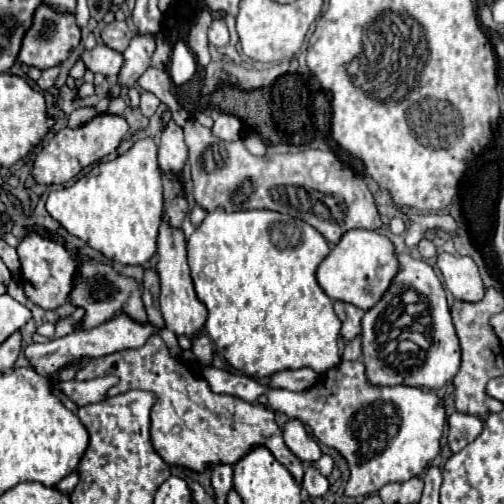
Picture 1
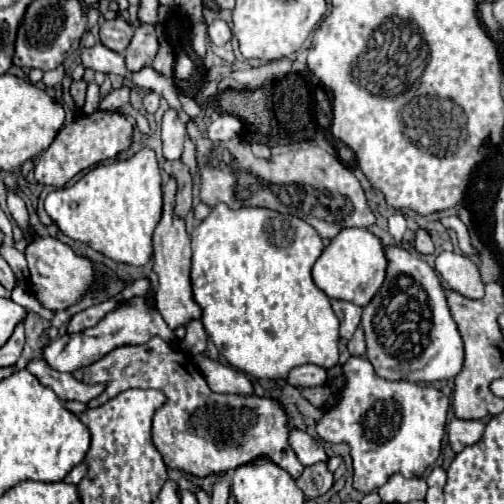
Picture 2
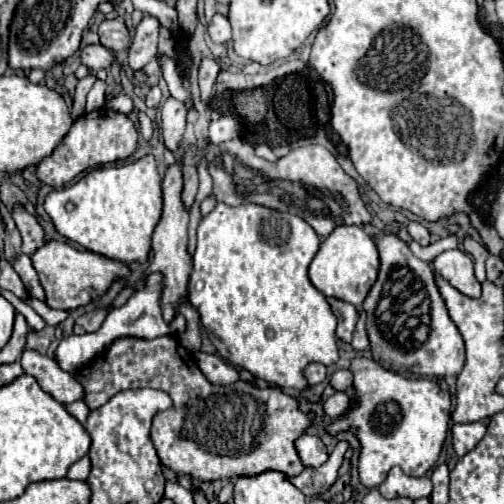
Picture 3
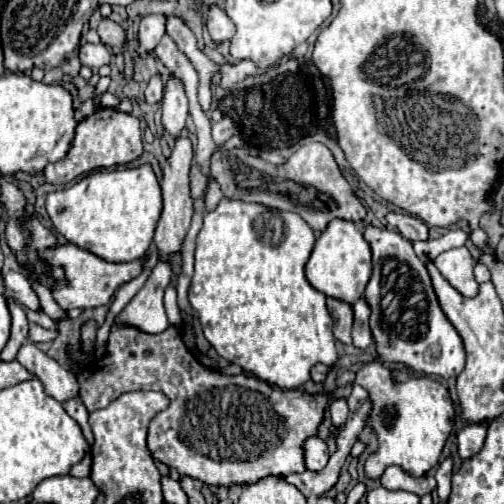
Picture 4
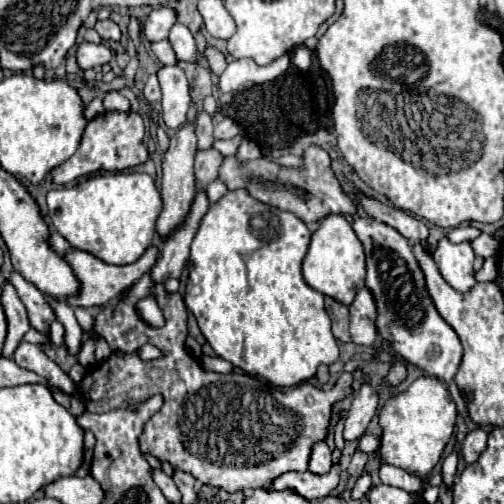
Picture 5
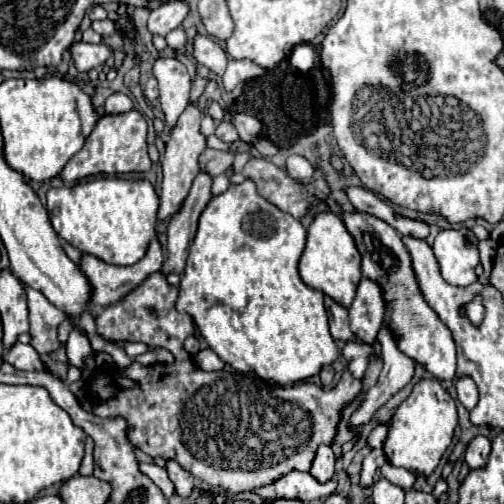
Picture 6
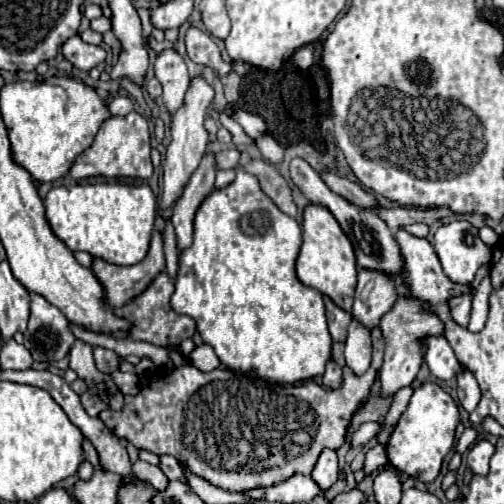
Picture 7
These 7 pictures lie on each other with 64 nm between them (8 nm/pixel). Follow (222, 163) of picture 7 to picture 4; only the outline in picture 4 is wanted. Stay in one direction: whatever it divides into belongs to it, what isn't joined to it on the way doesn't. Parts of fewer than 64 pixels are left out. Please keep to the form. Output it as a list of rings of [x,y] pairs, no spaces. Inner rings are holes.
[[[194,162],[194,164],[192,164],[192,170],[190,170],[190,190],[192,190],[192,196],[194,196],[194,198],[202,196],[210,180],[212,180],[212,178],[206,176],[206,174],[202,172],[202,168]]]

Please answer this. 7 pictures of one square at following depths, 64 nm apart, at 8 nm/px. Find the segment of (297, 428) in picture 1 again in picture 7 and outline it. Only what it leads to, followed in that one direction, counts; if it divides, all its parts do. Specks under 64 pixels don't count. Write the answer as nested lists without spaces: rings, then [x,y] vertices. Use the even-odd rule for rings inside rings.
[[[324,450],[316,462],[316,468],[312,472],[312,480],[322,488],[328,490],[338,480],[338,456],[334,450]]]

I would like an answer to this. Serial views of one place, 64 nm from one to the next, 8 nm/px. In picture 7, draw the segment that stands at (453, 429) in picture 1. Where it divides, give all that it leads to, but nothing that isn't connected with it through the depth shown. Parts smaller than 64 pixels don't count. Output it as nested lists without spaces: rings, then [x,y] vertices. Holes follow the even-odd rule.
[[[478,440],[470,450],[468,450],[468,466],[476,476],[486,476],[488,474],[488,462],[494,454],[494,446],[488,440]]]

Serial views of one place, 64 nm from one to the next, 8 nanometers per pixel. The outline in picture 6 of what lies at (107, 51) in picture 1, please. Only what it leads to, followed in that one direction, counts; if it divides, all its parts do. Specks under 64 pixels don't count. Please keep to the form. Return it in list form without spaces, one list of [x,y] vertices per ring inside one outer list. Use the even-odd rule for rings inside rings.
[[[80,40],[70,46],[70,56],[72,56],[78,72],[88,72],[108,60],[110,48],[106,44],[88,44],[88,42]]]

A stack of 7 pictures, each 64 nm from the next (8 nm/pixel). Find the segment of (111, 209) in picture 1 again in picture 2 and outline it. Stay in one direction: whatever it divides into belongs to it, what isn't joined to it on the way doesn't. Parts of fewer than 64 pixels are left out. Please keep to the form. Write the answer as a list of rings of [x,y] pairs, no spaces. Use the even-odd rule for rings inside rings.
[[[140,150],[128,160],[100,164],[74,186],[52,190],[44,208],[54,224],[72,240],[88,244],[114,262],[144,266],[152,256],[152,232],[162,216],[162,180],[152,150]]]

